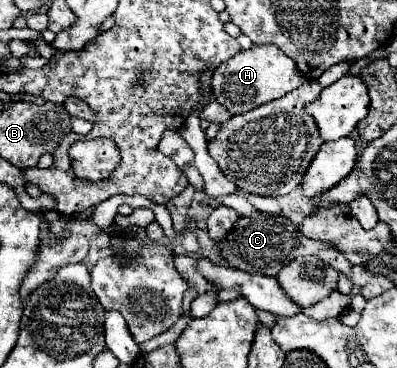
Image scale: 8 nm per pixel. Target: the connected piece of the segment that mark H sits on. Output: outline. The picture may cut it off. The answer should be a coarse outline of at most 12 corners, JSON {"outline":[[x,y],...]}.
{"outline":[[275,46],[223,62],[213,98],[229,114],[277,100],[305,82]]}

